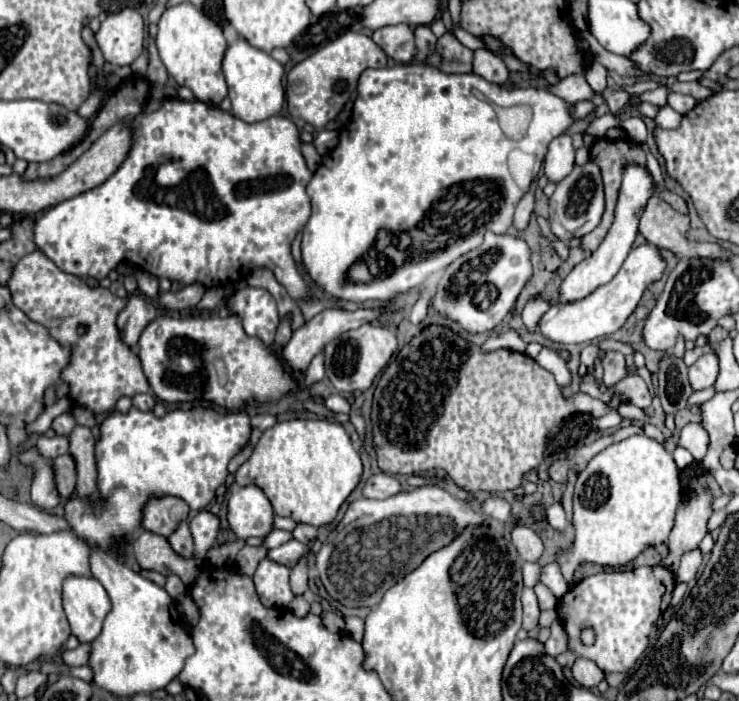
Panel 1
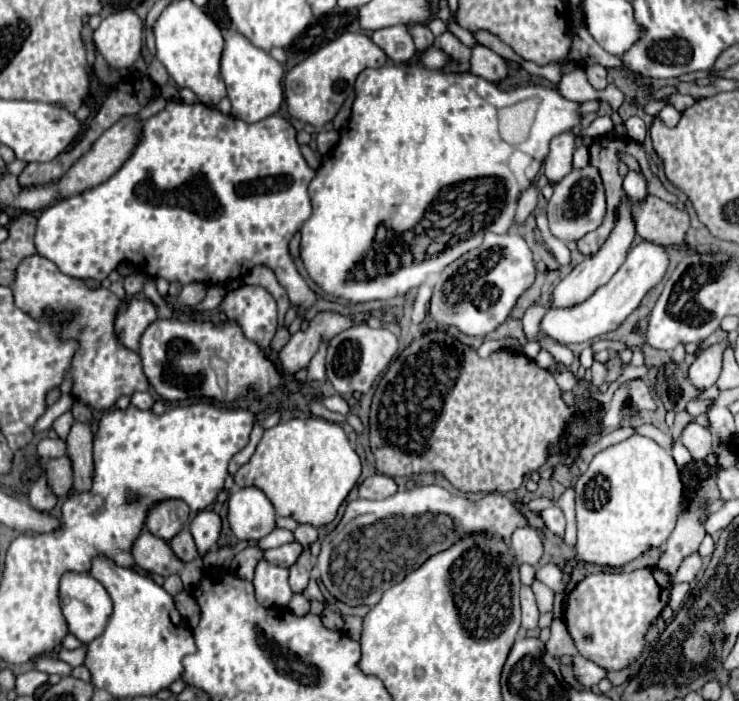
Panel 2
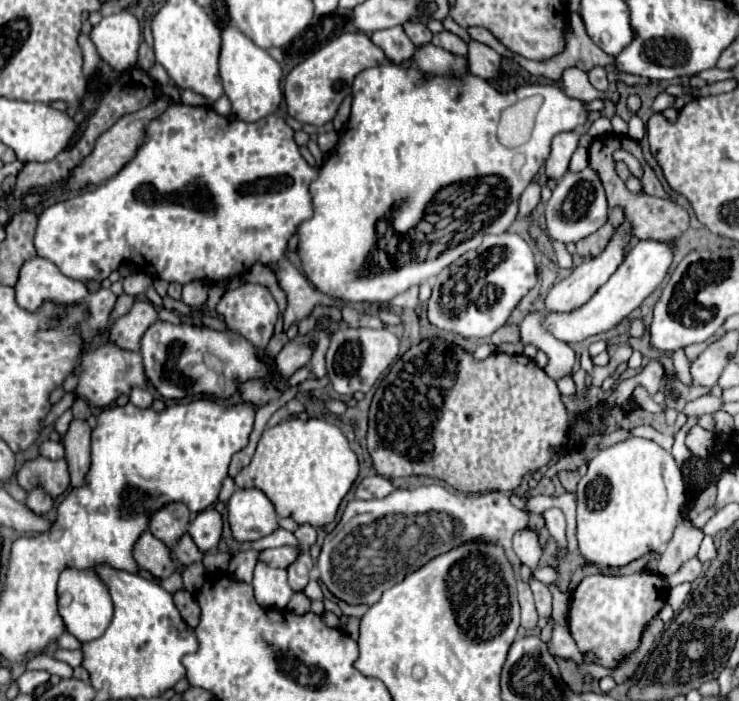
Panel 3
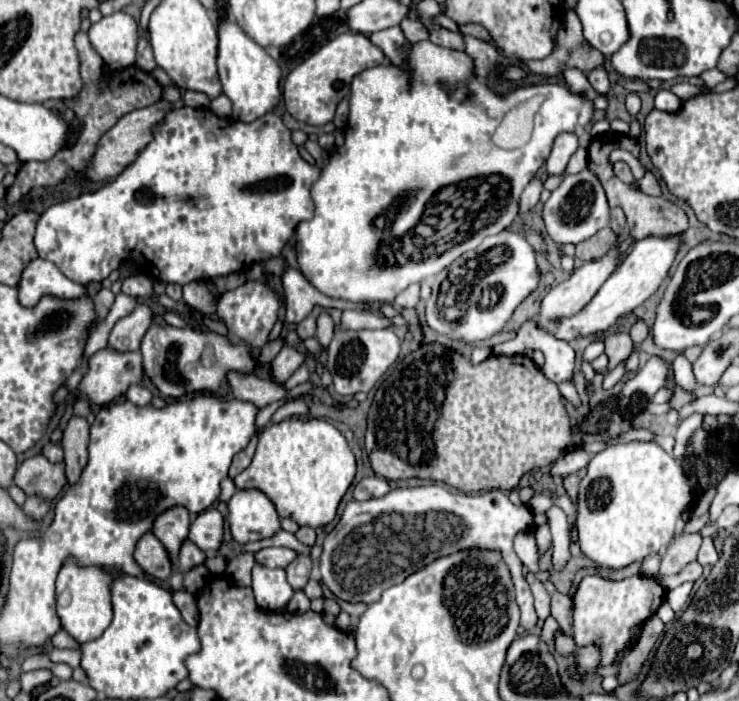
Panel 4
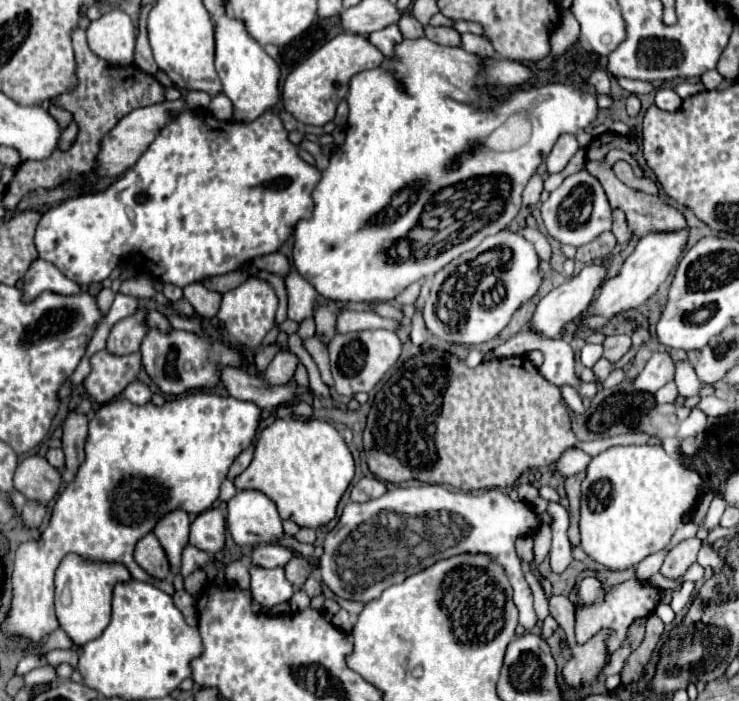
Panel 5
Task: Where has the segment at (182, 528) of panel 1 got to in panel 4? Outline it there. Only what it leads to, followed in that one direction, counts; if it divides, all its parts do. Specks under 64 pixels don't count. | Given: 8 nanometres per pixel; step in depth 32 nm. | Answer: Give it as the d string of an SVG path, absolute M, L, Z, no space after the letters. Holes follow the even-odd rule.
M186 538L184 544L180 546L180 552L178 552L178 570L180 572L188 572L192 566L202 564L204 558L206 558L206 554L200 552L200 548L196 548L196 544L192 544Z

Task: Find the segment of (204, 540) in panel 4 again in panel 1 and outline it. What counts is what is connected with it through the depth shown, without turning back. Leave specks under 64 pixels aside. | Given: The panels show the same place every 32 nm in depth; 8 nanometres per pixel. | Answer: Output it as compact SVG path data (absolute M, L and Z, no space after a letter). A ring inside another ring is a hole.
M200 510L192 520L190 520L190 532L194 538L194 558L204 560L206 552L212 548L216 534L218 534L218 518L210 514L208 510Z

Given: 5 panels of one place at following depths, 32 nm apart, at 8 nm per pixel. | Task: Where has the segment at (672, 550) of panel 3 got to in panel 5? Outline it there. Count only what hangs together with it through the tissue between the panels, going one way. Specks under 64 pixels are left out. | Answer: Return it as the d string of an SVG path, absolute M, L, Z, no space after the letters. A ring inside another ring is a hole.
M696 536L678 542L674 548L668 550L660 572L664 576L670 576L670 578L682 576L686 572L686 568L696 562L696 554L698 554L700 546L702 546L702 540L696 538Z

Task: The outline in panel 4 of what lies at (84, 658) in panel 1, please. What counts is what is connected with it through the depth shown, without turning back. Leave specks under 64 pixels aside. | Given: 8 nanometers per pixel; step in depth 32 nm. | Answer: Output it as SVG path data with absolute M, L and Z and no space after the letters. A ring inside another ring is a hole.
M52 650L50 660L52 662L66 662L68 666L76 668L76 666L80 666L80 652L78 650Z

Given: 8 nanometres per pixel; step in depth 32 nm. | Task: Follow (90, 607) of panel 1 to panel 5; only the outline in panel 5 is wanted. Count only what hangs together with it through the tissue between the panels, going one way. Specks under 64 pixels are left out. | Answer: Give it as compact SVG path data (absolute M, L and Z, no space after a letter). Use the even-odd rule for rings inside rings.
M76 554L64 556L56 570L56 616L60 628L74 640L76 646L94 640L104 632L112 618L112 588L122 578L122 564L96 564Z

